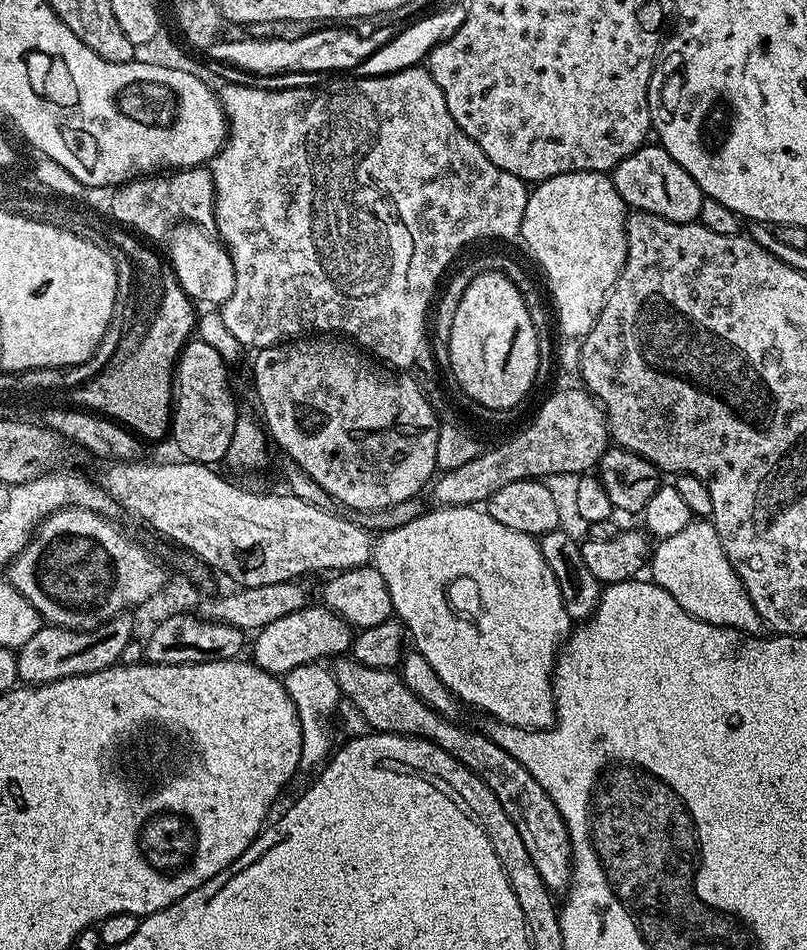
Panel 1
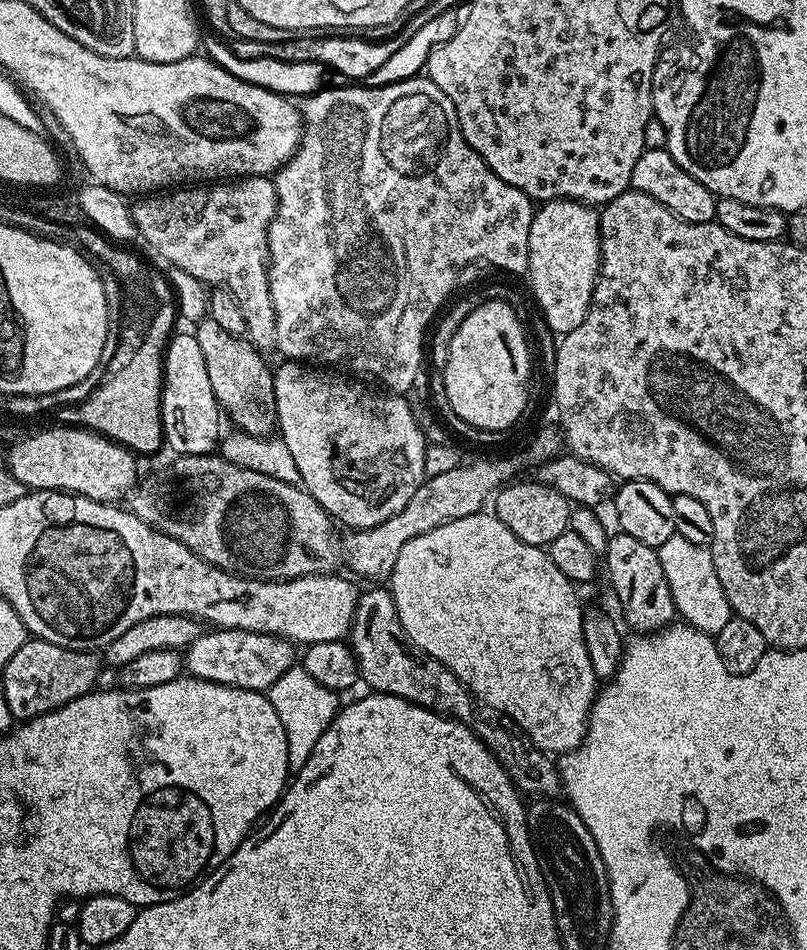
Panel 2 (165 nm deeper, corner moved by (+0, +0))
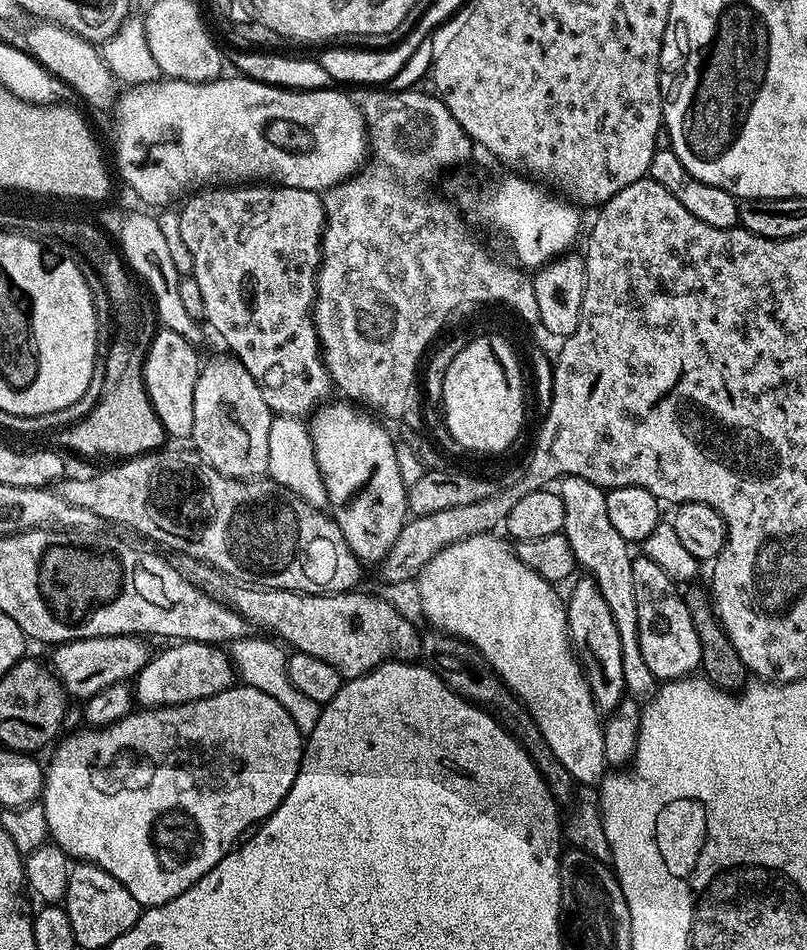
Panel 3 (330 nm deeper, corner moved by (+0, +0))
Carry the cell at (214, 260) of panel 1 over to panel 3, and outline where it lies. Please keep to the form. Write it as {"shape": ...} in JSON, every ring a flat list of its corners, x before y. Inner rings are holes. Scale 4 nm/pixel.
{"shape":[[231,354,216,356,205,363,194,386,194,426,191,447,214,470,235,480,263,477,270,462,270,426,274,414,258,390,258,382,242,361]]}

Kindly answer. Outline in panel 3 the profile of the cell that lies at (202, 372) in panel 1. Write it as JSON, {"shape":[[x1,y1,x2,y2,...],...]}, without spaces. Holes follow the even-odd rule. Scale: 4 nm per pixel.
{"shape":[[161,327,156,336,152,339,152,344,148,348,148,357,144,359,144,385,148,391,150,402,162,422,165,433,169,437,184,436,191,437,194,426,194,386,198,382,198,374,202,367,202,359,198,353,197,345,191,344,182,335,176,334,173,330]]}

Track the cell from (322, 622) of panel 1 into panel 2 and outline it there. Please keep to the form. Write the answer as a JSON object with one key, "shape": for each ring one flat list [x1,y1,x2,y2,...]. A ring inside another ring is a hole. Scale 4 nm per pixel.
{"shape":[[218,628,215,630,205,631,193,644,189,644,186,649,186,672,187,675,197,676,199,680,209,680,215,684,225,684,231,688,245,688,251,692,267,693,270,686,274,686,274,682,278,682,278,678,282,678,282,674,286,674,286,670,290,670,297,663,298,648,291,640,283,640,281,636,274,634,262,634,261,632,251,632,250,630,234,630,233,628]]}

